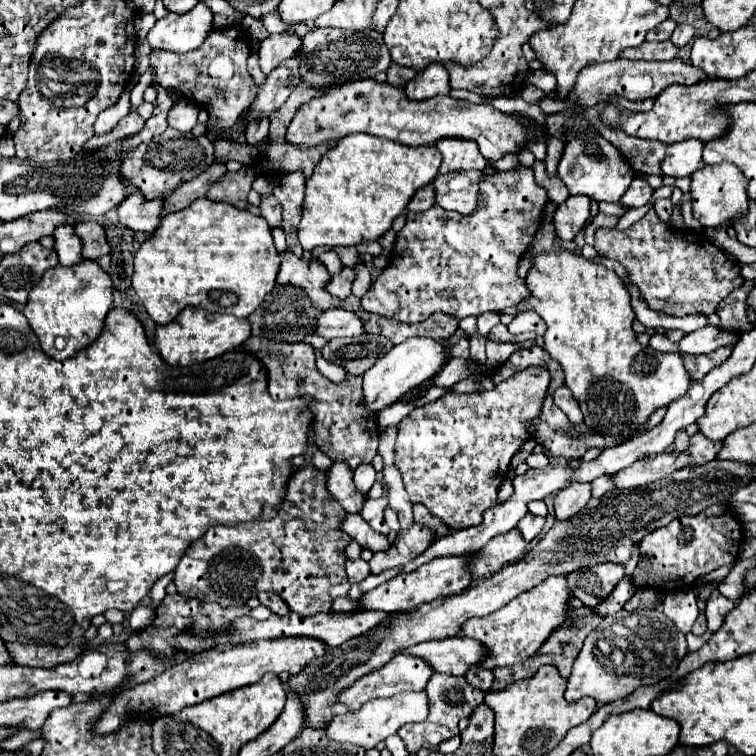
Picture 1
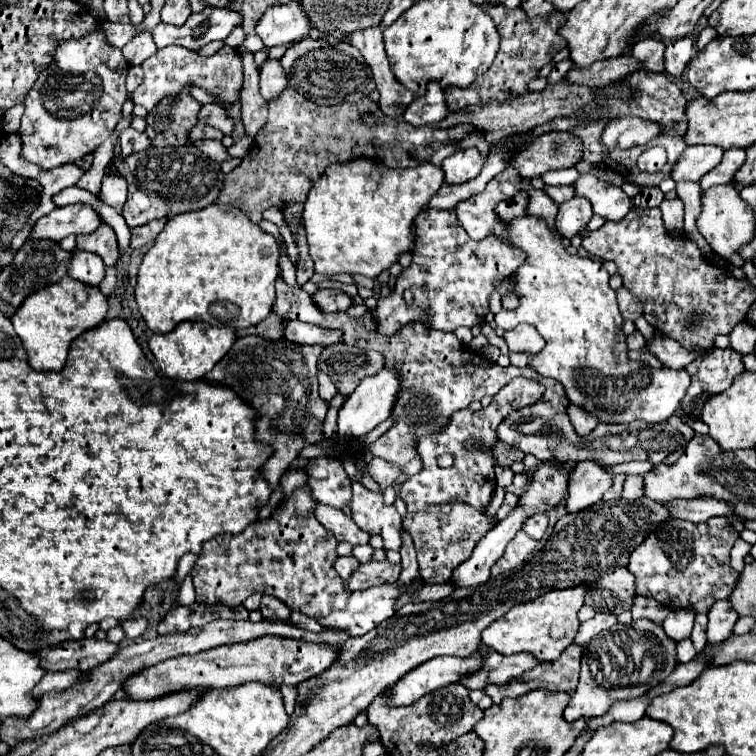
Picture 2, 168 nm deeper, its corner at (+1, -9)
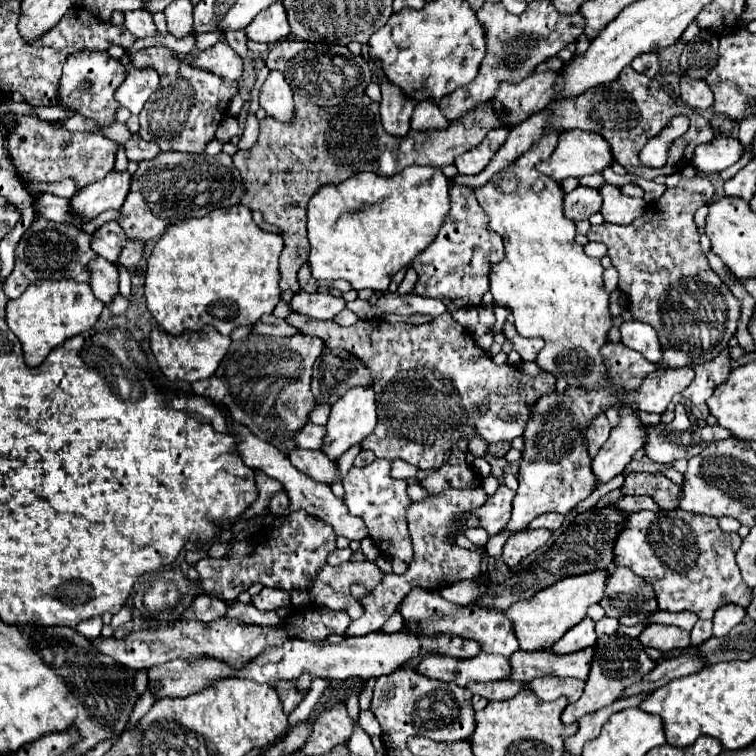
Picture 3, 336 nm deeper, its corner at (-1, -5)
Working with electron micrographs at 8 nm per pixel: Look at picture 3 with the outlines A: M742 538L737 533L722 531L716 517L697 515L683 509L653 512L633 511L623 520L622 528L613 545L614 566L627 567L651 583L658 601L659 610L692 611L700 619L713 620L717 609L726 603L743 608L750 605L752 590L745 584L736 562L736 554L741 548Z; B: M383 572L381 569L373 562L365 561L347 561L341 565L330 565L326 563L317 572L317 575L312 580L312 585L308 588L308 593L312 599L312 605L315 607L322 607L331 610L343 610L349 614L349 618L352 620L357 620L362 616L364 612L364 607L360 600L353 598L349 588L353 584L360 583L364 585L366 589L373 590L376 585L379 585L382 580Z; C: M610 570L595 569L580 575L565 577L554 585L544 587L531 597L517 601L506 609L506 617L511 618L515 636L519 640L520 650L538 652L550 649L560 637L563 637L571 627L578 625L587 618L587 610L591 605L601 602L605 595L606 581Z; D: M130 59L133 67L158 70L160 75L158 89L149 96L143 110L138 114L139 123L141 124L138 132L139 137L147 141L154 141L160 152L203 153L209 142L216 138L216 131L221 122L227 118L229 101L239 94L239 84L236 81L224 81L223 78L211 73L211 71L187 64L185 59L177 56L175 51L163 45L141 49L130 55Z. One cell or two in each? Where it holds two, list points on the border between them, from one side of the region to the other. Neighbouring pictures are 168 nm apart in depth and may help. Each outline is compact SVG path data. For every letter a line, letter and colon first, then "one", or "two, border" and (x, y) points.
A: one
B: one
C: one
D: one

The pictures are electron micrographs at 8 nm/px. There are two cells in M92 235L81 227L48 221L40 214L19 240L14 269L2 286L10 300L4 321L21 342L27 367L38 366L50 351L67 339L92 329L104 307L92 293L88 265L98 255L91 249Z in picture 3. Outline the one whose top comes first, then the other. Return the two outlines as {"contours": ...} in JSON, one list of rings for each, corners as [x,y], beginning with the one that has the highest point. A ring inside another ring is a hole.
{"contours":[[[[40,214],[19,240],[14,255],[14,269],[2,286],[8,298],[16,299],[25,292],[30,283],[38,280],[73,280],[90,283],[91,272],[88,265],[98,255],[91,249],[92,235],[81,227],[48,221]]],[[[38,280],[30,283],[20,297],[10,298],[5,308],[4,321],[21,342],[25,365],[33,368],[67,339],[92,329],[103,307],[103,302],[95,297],[88,283]]]]}

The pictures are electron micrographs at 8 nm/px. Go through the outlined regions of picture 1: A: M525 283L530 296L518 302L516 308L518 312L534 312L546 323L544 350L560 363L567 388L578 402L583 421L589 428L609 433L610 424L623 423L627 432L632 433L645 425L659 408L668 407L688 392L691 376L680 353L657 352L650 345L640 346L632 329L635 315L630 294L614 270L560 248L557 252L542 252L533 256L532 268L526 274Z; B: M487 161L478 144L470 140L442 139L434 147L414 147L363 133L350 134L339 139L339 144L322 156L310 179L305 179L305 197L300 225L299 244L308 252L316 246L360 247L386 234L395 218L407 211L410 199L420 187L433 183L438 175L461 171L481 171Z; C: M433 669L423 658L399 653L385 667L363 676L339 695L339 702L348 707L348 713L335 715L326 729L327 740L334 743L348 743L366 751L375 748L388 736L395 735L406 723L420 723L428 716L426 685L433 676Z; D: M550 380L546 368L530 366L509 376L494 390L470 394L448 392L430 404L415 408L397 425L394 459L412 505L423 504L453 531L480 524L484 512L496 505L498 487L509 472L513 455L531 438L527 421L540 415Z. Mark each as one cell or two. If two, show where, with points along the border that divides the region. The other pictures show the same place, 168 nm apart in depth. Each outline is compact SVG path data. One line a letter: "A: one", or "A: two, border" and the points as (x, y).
A: one
B: two, border (435, 144), (441, 155), (441, 164), (438, 168), (439, 174)
C: two, border (424, 690), (402, 691), (388, 698), (369, 699), (356, 710), (349, 711)
D: one

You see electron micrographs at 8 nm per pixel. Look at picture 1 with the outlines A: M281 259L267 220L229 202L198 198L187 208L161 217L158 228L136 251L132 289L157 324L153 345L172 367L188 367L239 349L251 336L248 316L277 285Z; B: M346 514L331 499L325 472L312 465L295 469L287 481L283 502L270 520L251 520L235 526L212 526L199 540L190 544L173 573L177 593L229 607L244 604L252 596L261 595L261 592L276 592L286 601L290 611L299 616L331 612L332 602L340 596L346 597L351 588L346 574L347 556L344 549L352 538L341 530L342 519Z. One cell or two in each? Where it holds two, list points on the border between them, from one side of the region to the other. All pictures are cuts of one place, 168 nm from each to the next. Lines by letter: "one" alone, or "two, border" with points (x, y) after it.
A: two, border (246, 319), (229, 313), (209, 312), (199, 307), (187, 306), (168, 323), (157, 325)
B: one

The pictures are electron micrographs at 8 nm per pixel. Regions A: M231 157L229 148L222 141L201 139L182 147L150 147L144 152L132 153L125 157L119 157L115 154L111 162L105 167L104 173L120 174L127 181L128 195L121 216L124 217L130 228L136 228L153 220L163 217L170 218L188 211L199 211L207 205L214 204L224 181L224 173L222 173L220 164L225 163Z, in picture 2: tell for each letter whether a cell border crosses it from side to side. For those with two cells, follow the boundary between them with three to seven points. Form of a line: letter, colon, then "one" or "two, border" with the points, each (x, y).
A: two, border (194, 143), (204, 154), (219, 164)

